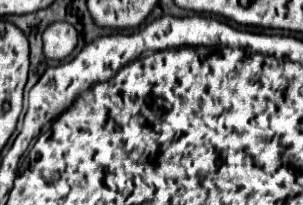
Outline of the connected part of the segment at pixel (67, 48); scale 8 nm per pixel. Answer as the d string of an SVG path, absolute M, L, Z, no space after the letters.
M54 22L44 32L44 56L50 60L68 58L78 44L78 32L68 22Z

